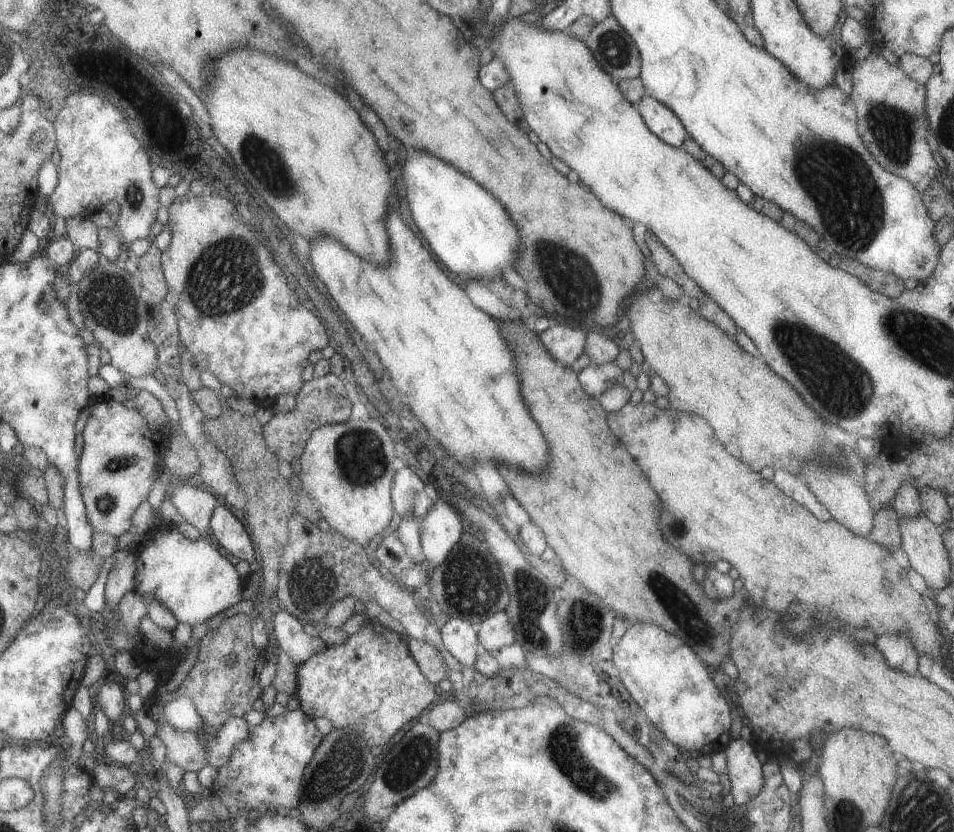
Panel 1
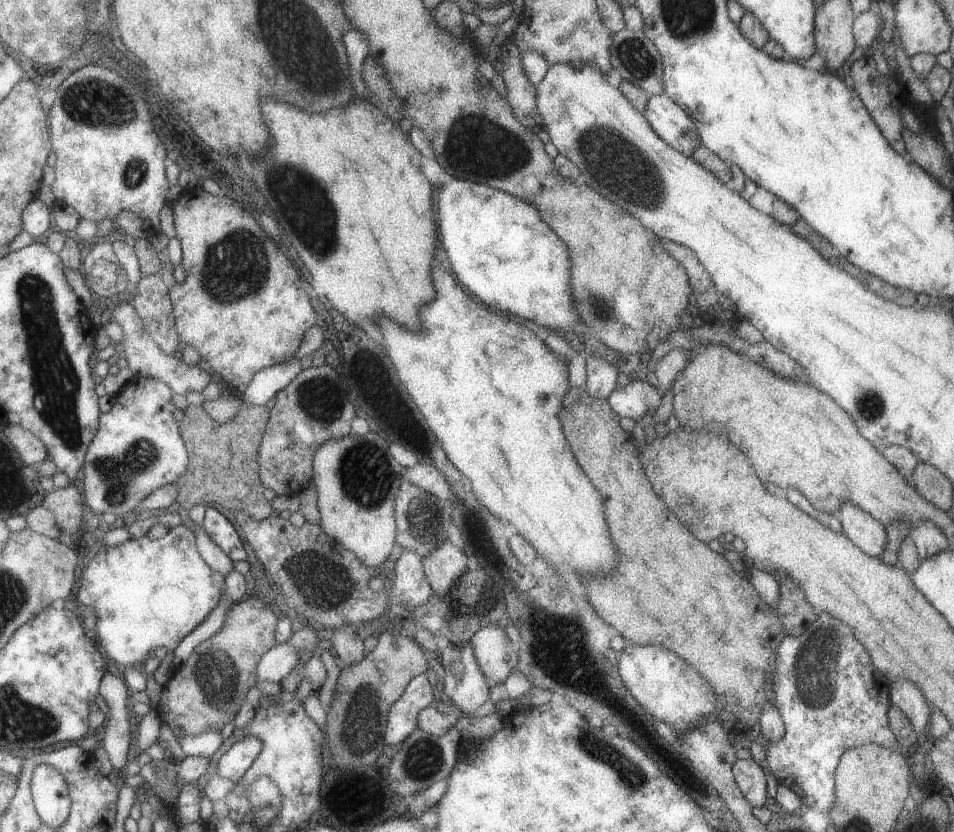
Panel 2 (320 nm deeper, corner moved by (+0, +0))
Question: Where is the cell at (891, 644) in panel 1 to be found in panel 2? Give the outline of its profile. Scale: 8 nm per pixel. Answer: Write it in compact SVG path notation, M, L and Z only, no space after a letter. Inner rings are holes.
M907 679L891 681L889 684L890 704L903 712L910 722L913 732L925 741L925 733L930 719L930 710L920 690Z

